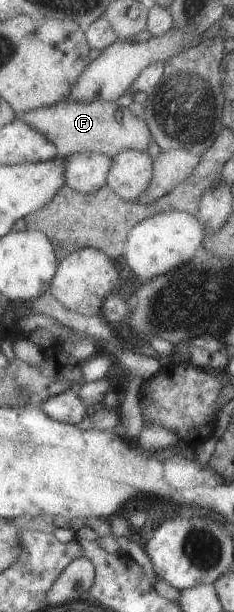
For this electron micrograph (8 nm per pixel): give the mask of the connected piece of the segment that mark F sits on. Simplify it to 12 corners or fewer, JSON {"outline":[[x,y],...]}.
{"outline":[[123,101],[16,113],[59,149],[112,158],[152,131]]}

